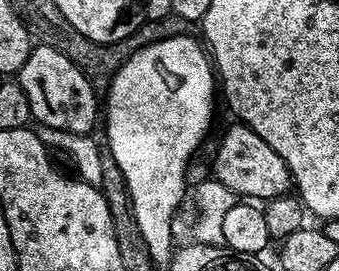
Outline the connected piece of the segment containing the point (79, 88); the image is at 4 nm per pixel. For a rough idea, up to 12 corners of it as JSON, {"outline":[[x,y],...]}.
{"outline":[[32,46],[17,72],[36,124],[94,132],[92,80]]}

